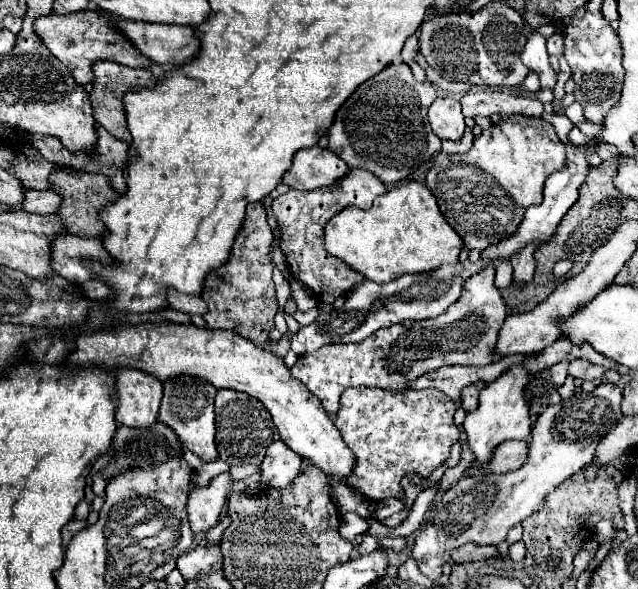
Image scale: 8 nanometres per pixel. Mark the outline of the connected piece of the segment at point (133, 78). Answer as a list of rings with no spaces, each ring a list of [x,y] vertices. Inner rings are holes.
[[[97,61],[93,63],[93,89],[89,93],[89,101],[93,107],[93,119],[103,125],[111,135],[115,135],[117,139],[131,143],[131,133],[127,129],[125,123],[125,111],[123,111],[123,95],[127,89],[131,87],[153,87],[155,85],[155,75],[149,69],[141,69],[141,67],[125,67],[119,63],[109,63],[109,61]]]

